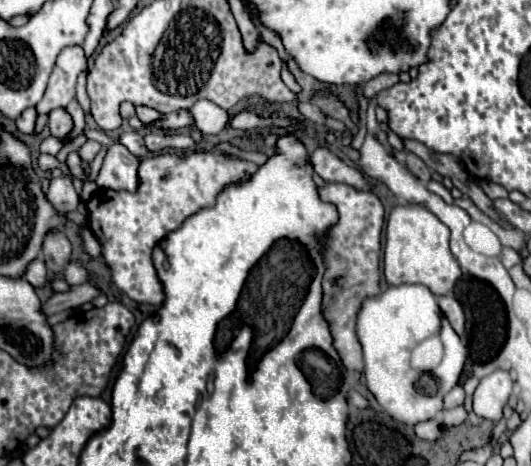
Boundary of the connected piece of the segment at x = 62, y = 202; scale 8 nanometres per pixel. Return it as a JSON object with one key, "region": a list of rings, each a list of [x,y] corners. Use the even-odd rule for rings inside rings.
{"region":[[[62,176],[62,178],[52,178],[50,180],[50,188],[48,188],[48,200],[54,204],[54,208],[60,214],[68,214],[72,210],[76,210],[80,198],[74,190],[74,184],[70,178]]]}

